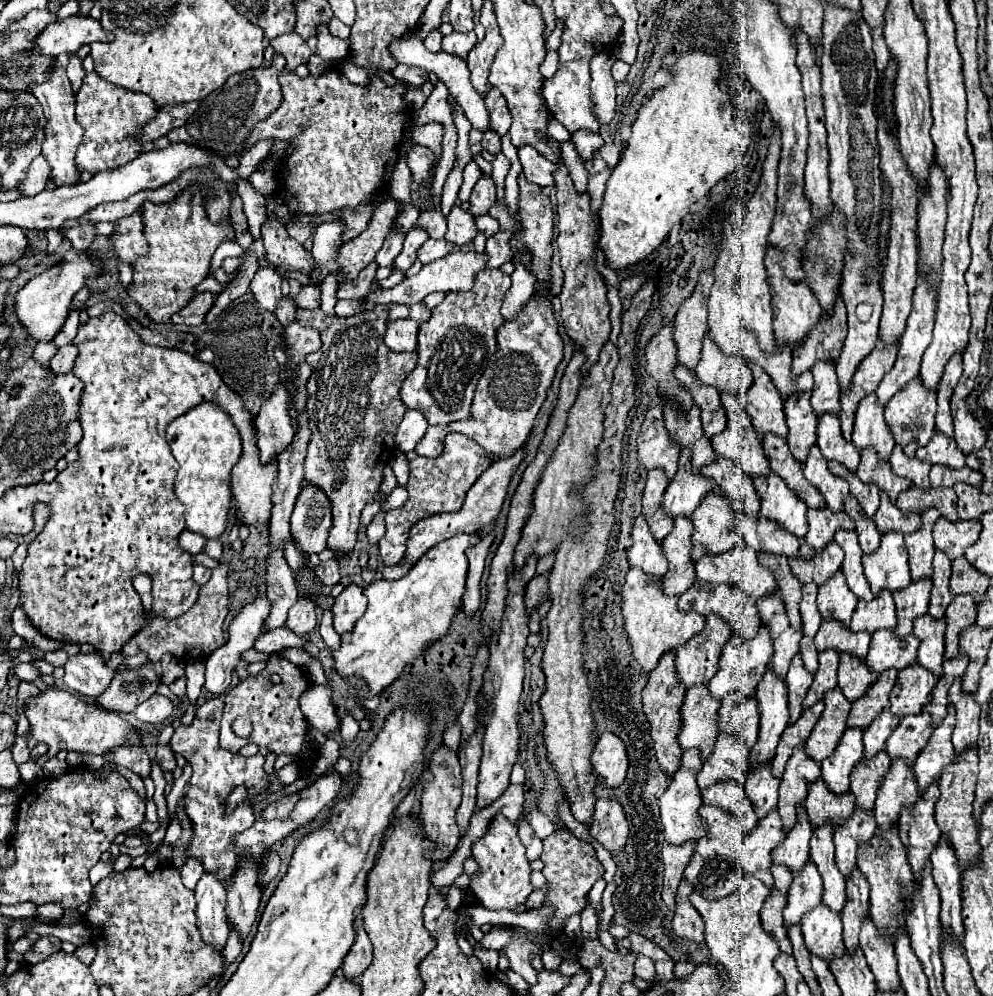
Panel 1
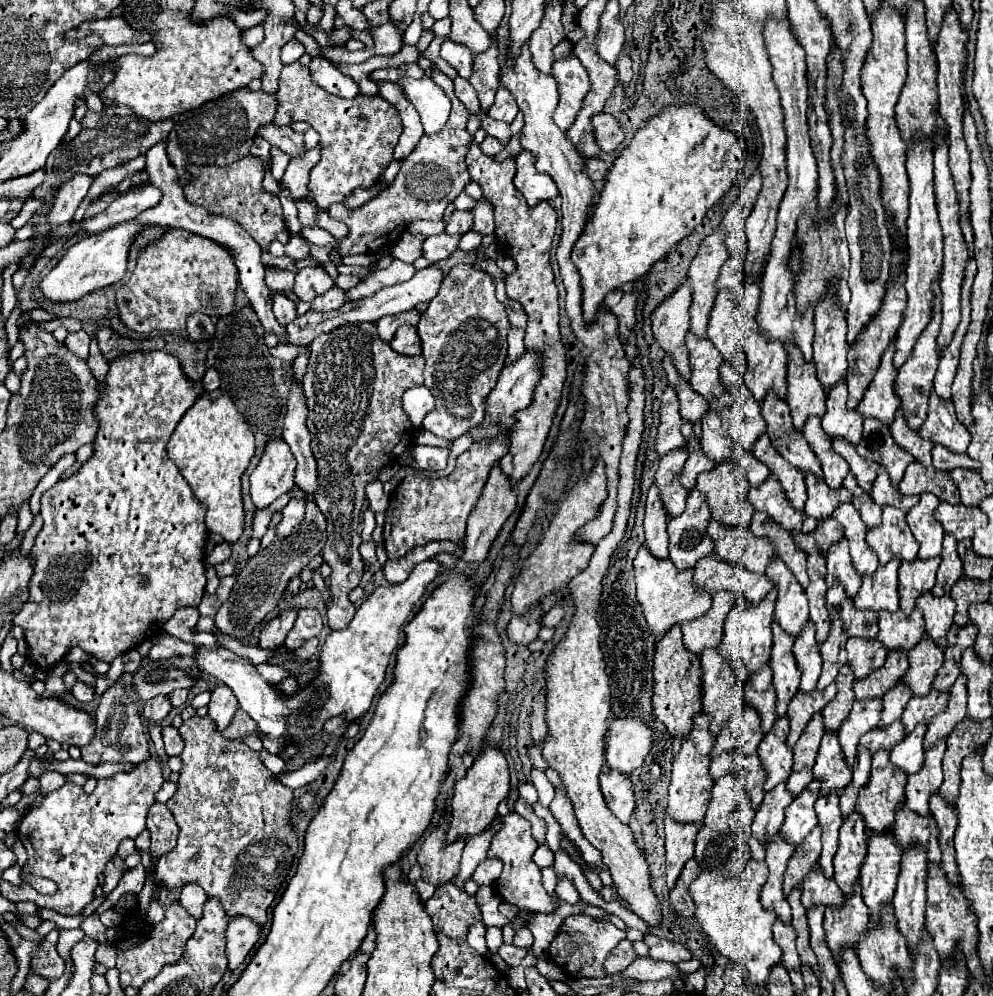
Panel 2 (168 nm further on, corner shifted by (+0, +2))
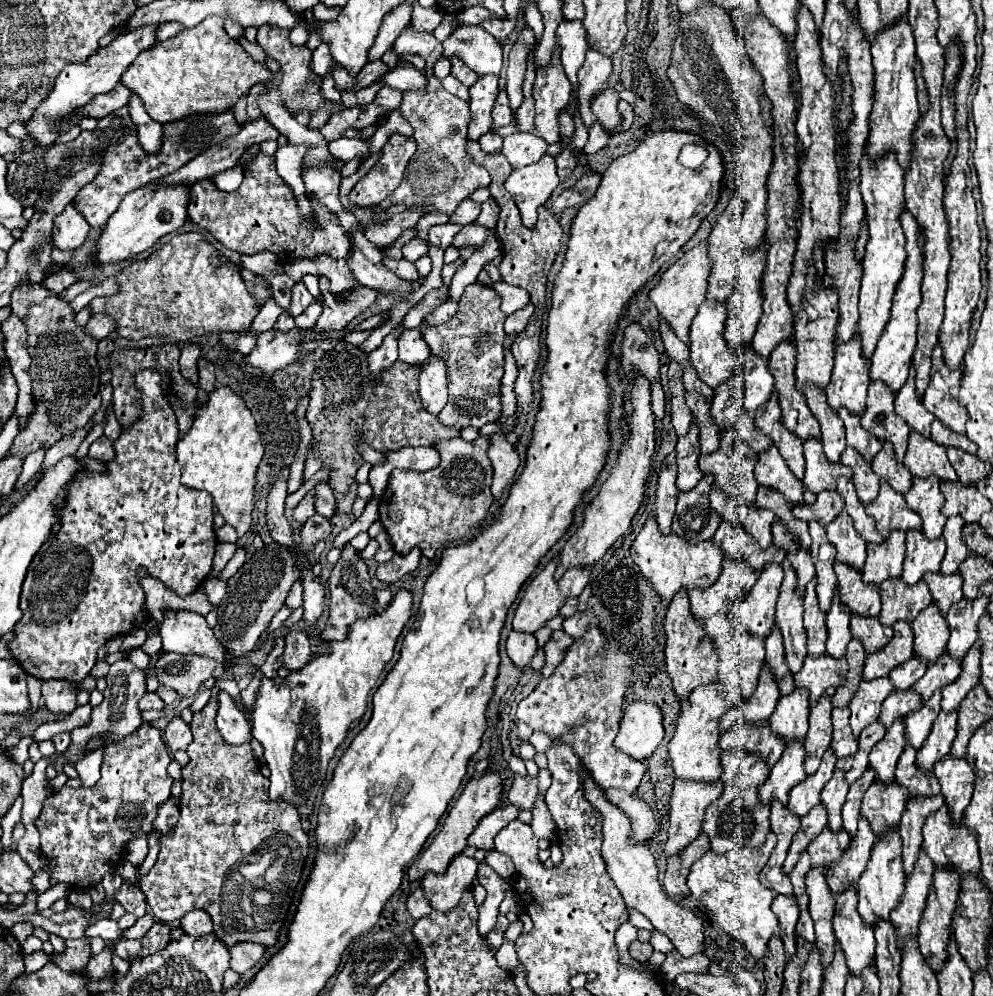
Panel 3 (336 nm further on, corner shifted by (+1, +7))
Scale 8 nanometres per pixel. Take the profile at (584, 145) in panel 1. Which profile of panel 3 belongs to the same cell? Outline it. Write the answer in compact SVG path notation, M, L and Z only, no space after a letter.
M606 88L604 92L598 92L592 100L592 112L596 114L596 118L600 120L606 132L612 132L622 124L622 116L616 108L616 102L618 102L618 96L614 88Z

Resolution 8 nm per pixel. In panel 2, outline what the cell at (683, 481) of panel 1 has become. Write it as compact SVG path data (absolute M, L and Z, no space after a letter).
M685 423L681 433L687 437L687 449L689 449L689 459L683 467L683 473L681 473L681 483L687 487L687 489L693 489L695 487L695 479L701 471L709 471L715 467L715 463L701 451L701 445L699 445L699 439L695 437L691 423Z

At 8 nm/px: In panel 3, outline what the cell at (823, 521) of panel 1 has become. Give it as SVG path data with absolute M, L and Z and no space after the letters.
M808 440L804 442L804 458L806 458L806 476L804 486L806 490L820 494L822 490L836 488L836 480L840 476L852 478L852 470L844 468L842 464L830 464L824 456L820 440Z

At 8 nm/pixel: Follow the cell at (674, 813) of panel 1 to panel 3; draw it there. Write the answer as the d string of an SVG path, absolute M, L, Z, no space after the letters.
M708 684L692 690L688 696L688 706L682 710L678 724L676 724L676 734L668 744L670 758L672 758L672 768L676 778L680 780L694 780L694 782L716 782L722 776L722 766L720 766L720 748L718 748L718 720L720 716L728 710L728 702L720 694L720 684Z

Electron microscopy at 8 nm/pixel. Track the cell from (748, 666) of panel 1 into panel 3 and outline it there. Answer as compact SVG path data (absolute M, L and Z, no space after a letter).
M768 564L760 572L748 596L738 600L730 612L748 632L752 632L752 636L760 636L760 640L766 640L774 626L774 606L782 578L782 566Z

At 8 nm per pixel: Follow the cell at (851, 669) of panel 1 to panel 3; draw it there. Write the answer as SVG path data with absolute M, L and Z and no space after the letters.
M856 614L850 618L850 632L856 640L860 640L864 644L866 654L878 652L894 636L892 628L882 626L878 622L878 618L862 618L862 616L856 616Z

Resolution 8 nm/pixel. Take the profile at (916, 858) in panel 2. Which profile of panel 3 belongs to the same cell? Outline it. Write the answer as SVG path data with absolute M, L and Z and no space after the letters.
M928 796L928 798L912 798L906 804L906 810L900 820L900 838L902 838L902 866L904 874L910 876L912 868L916 866L916 856L920 852L920 832L924 826L924 820L936 812L940 806L944 806L944 798L940 796Z

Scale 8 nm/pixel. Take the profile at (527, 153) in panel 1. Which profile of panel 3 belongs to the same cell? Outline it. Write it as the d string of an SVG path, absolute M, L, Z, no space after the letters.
M546 154L540 162L528 164L528 168L512 170L504 186L512 194L526 228L532 228L536 224L536 208L552 196L558 184L560 180L556 174L554 158Z

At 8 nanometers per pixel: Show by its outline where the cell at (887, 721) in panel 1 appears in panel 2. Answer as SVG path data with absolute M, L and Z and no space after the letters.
M897 681L897 685L883 695L881 725L889 725L895 719L899 719L901 713L903 713L903 709L905 709L905 703L911 699L911 695L913 695L911 689L903 681Z

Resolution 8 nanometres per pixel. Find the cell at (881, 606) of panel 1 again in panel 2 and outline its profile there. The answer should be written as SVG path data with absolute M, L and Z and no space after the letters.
M893 557L893 561L879 567L873 575L863 577L863 585L855 595L857 609L873 609L873 611L899 609L899 593L897 593L899 565L901 565L901 559Z

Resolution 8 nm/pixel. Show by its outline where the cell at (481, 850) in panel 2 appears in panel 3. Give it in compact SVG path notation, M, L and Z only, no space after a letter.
M508 804L508 806L502 806L502 808L496 808L494 812L490 812L488 816L484 816L480 820L480 824L476 826L476 830L468 836L468 846L470 848L476 848L476 850L492 850L492 840L494 836L508 824L512 822L516 816L518 816L518 808Z

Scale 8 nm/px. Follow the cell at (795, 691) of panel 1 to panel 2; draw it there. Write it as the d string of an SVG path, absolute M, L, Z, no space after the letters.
M807 621L805 627L801 629L801 633L795 637L793 653L795 653L795 659L803 673L799 689L801 691L815 689L817 679L821 675L821 653L819 653L819 645L815 639L815 627L811 621Z

